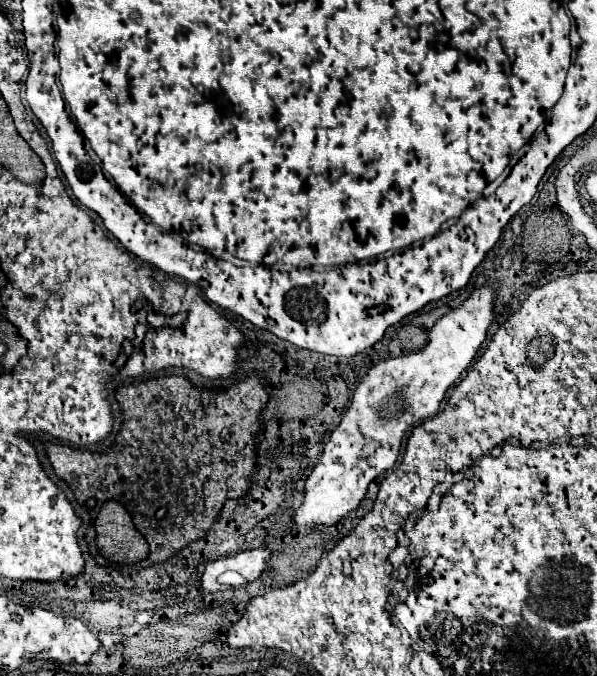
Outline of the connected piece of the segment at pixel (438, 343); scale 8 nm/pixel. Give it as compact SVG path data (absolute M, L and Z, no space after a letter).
M490 287L476 289L462 307L452 309L436 321L430 329L430 341L422 351L382 361L368 371L356 387L342 423L330 435L322 459L306 481L304 503L294 513L292 533L298 533L298 527L304 525L334 525L360 505L368 485L382 471L394 467L404 433L424 417L440 411L446 391L468 369L478 347L484 343L492 319L492 301L494 293Z

